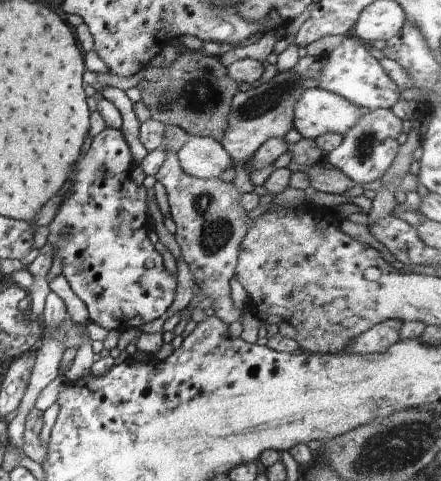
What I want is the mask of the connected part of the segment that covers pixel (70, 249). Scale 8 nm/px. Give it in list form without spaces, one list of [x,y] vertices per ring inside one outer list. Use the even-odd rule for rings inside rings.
[[[108,126],[105,127],[99,134],[97,134],[97,136],[95,136],[95,138],[93,138],[88,152],[81,160],[75,162],[75,166],[73,166],[71,172],[69,172],[69,178],[67,178],[65,188],[61,192],[63,200],[57,207],[57,212],[49,224],[50,233],[47,237],[47,243],[49,242],[55,251],[59,251],[58,255],[61,256],[62,259],[61,274],[65,276],[73,292],[77,294],[77,296],[83,300],[85,306],[87,306],[90,321],[108,331],[118,330],[119,332],[123,332],[130,328],[139,327],[147,322],[153,322],[153,320],[161,318],[161,316],[169,310],[173,300],[175,300],[175,292],[178,286],[175,276],[171,276],[165,269],[161,253],[158,251],[157,247],[149,241],[149,236],[147,235],[150,229],[147,188],[143,183],[136,183],[133,178],[131,178],[131,172],[134,165],[135,163],[131,154],[131,149],[129,148],[128,142],[125,140],[121,129],[114,129]]]

